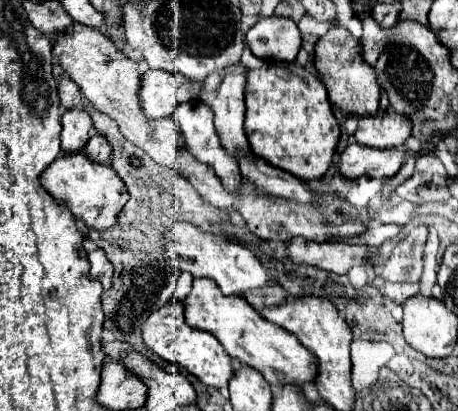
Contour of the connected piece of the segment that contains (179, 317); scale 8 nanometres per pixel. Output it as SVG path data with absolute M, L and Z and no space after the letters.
M171 299L167 305L153 311L147 317L147 321L143 323L143 341L149 345L149 349L153 353L157 353L159 357L165 357L173 363L183 365L191 375L195 375L207 387L215 387L215 389L227 387L229 379L235 373L231 367L231 357L225 353L221 343L211 333L189 327L185 323L183 311L185 311L185 305L177 299Z

